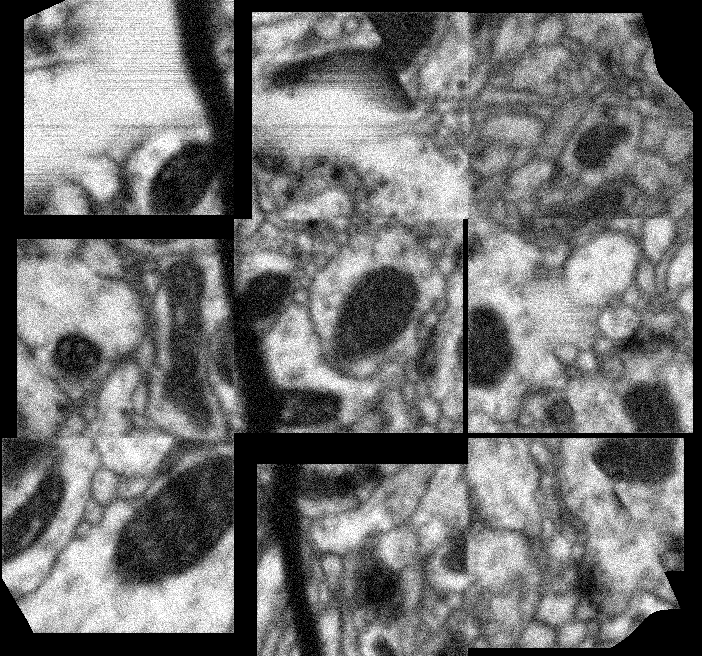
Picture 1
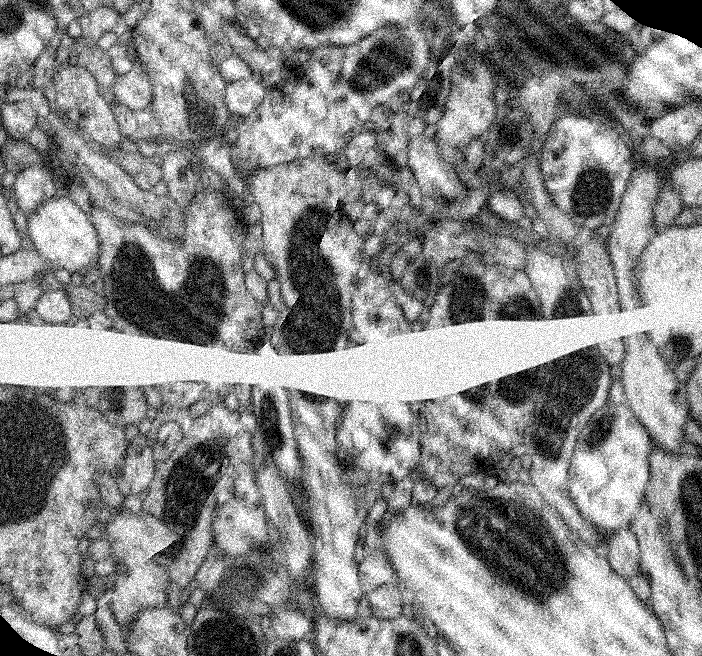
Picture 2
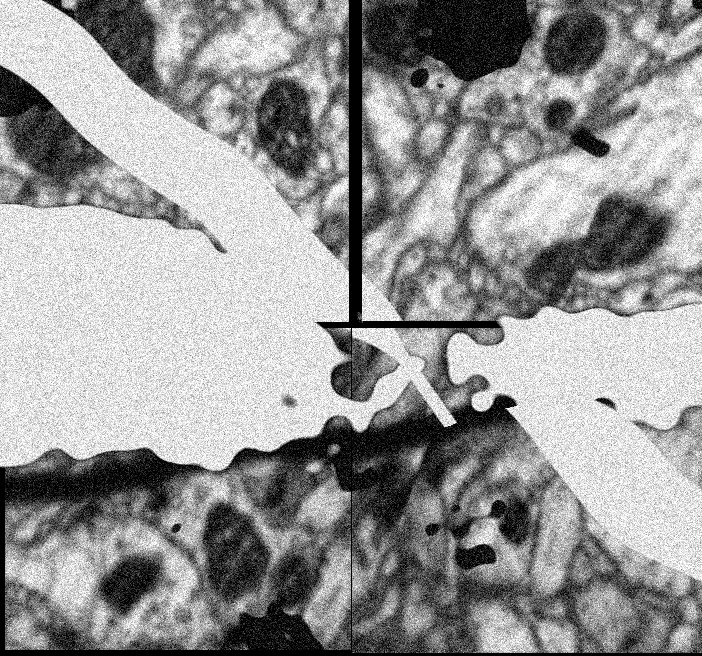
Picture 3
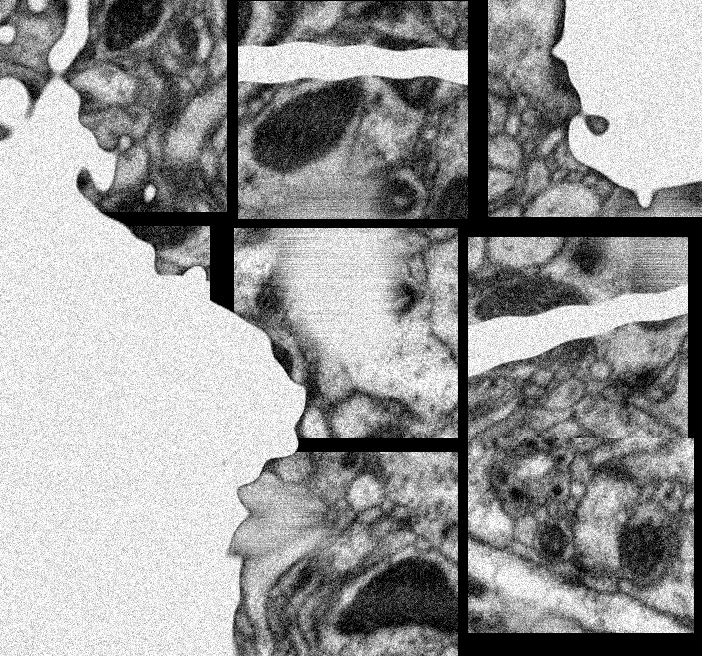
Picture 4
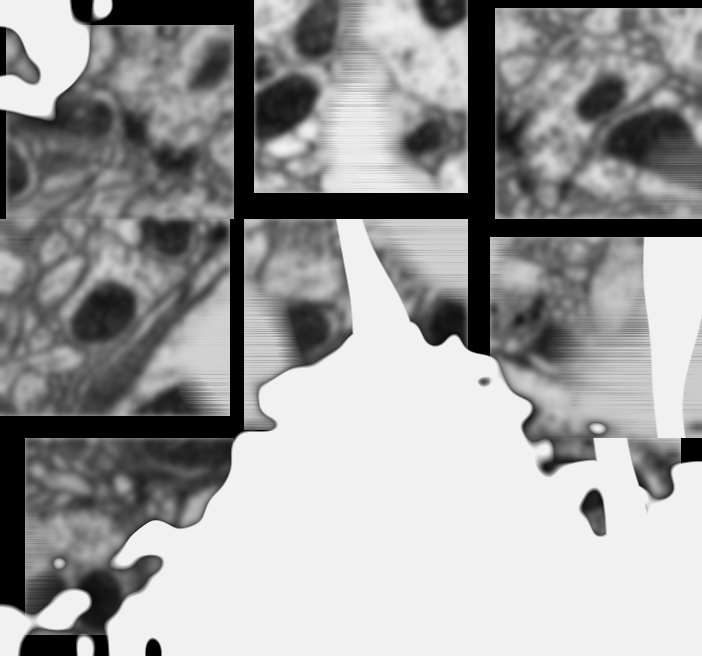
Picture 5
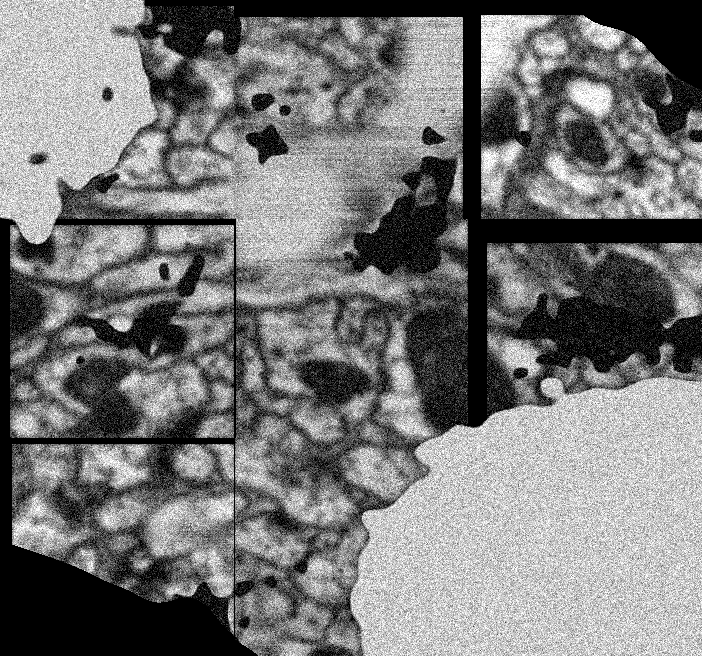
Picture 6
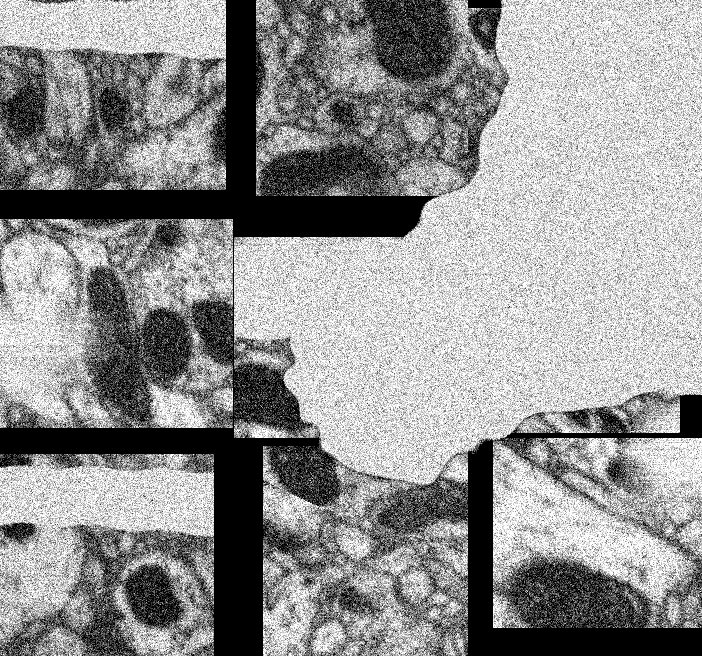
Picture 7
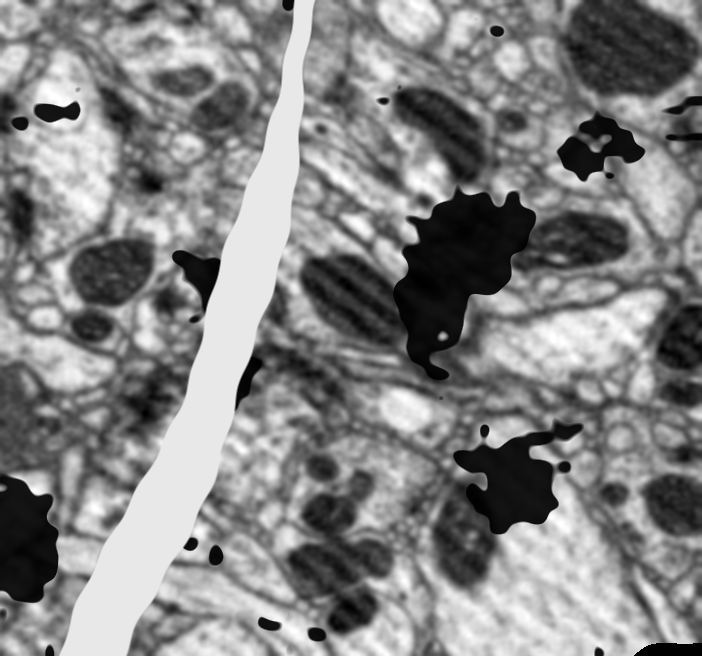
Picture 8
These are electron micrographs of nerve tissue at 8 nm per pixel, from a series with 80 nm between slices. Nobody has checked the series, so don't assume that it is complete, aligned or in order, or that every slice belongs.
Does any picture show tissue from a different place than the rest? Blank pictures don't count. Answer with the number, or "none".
6

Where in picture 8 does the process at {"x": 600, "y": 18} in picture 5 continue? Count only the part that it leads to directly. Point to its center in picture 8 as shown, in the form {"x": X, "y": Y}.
{"x": 186, "y": 148}

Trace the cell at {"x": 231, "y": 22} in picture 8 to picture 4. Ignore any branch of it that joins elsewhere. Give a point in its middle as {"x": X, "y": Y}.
{"x": 295, "y": 464}

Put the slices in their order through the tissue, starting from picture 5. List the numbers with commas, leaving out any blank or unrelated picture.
5, 1, 4, 7, 2, 3, 8

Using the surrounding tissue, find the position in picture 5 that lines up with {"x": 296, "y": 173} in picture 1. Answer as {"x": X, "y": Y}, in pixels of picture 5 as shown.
{"x": 539, "y": 322}

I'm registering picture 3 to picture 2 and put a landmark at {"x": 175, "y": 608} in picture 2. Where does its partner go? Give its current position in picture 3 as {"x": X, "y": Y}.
{"x": 322, "y": 44}

